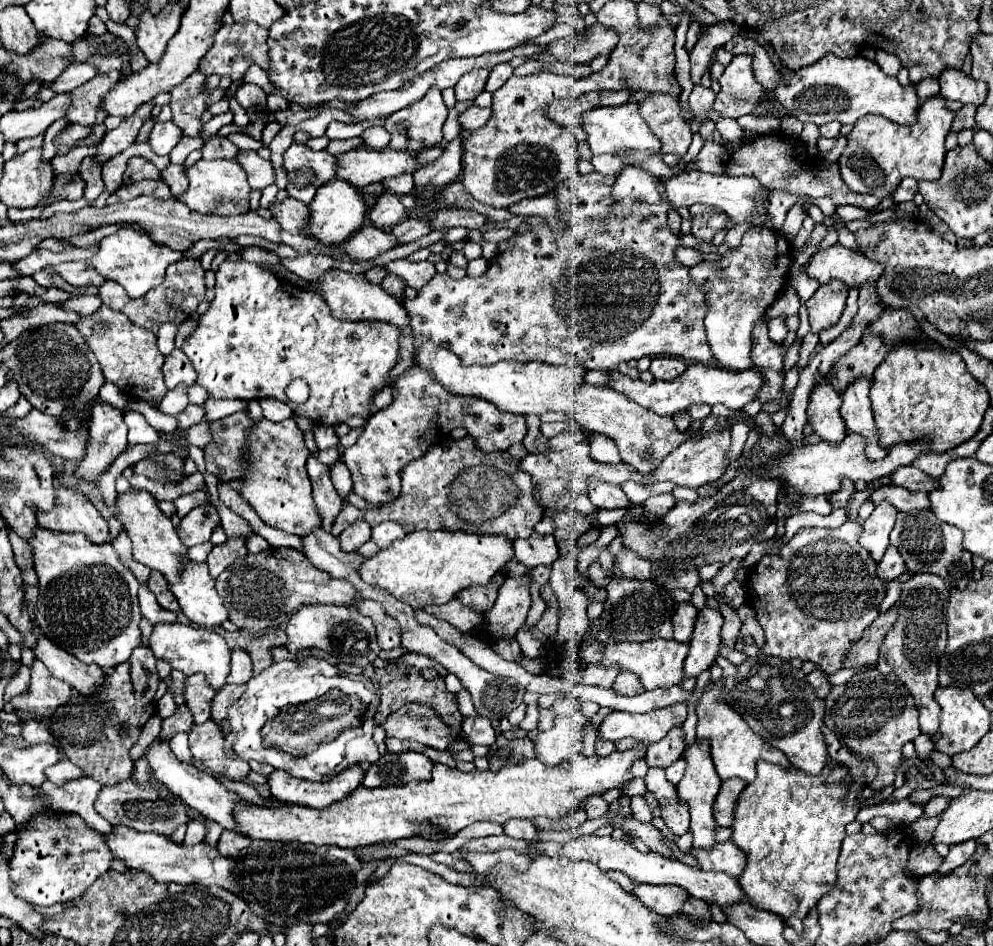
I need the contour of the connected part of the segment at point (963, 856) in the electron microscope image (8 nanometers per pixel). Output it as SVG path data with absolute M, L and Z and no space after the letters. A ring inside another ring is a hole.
M964 841L964 843L952 845L950 847L950 853L944 857L944 861L942 861L942 865L938 867L936 873L946 875L946 873L954 871L956 867L960 867L962 863L968 861L968 857L974 853L974 849L976 849L976 841Z

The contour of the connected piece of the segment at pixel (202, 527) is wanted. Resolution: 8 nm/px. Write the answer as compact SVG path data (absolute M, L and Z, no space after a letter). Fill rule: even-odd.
M204 503L194 507L176 529L178 537L182 537L182 543L194 547L198 543L210 541L210 535L216 527L220 527L220 515L212 503Z

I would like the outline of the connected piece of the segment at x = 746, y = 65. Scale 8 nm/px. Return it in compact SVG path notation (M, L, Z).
M736 55L720 77L720 91L716 93L714 111L722 117L738 119L756 109L762 95L762 85L752 73L752 57Z

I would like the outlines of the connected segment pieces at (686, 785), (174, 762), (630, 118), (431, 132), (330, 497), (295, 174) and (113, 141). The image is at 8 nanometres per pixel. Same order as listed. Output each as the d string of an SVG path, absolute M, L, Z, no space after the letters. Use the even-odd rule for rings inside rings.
M694 739L686 751L684 751L684 759L686 759L686 773L682 777L682 781L676 785L680 799L688 805L690 809L690 831L694 835L694 847L698 849L710 849L716 843L714 831L718 829L714 815L712 815L712 805L714 799L720 791L720 777L714 771L712 759L710 759L710 747L708 747L708 739Z
M154 739L154 743L150 745L150 749L146 751L146 759L148 765L152 767L154 775L158 781L162 781L174 795L178 795L186 805L194 807L196 811L200 811L204 817L220 823L224 829L234 831L236 829L236 821L232 817L232 807L234 803L242 801L240 795L228 791L222 783L218 783L212 775L204 775L202 771L198 771L192 763L184 763L178 761L176 755L170 751L170 743L162 741L162 739Z
M624 103L618 107L598 107L584 113L584 131L588 133L588 143L594 155L610 153L616 155L620 151L654 151L658 153L662 143L650 131L646 121L638 113L636 103Z
M428 89L428 93L420 101L400 109L398 113L388 115L386 125L384 125L384 129L392 135L392 141L390 141L388 147L394 149L394 151L420 153L422 149L438 145L442 141L442 125L444 125L446 117L448 117L448 109L442 101L440 89Z
M316 455L308 457L308 475L312 481L312 497L318 509L318 517L322 517L322 529L330 531L334 517L342 511L342 499L338 497L332 481L330 481L330 467L318 463Z
M292 143L284 153L284 169L288 173L288 195L310 203L316 191L336 177L336 157L322 151L312 151L306 145Z
M148 101L146 105L140 105L132 117L126 117L118 125L118 129L106 133L104 139L102 139L102 145L100 145L100 153L94 159L100 165L104 165L108 159L118 155L126 147L130 147L136 141L136 135L138 135L142 123L152 117L152 107L154 107L154 101Z

